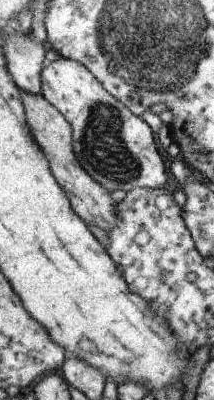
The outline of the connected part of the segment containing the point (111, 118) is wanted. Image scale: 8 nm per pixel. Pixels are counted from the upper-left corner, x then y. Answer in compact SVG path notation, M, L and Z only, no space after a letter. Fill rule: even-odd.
M59 57L43 68L42 91L70 121L74 131L74 150L81 165L109 191L136 188L162 188L169 181L165 159L155 143L153 129L139 119L125 103L107 93L104 84L77 60Z

